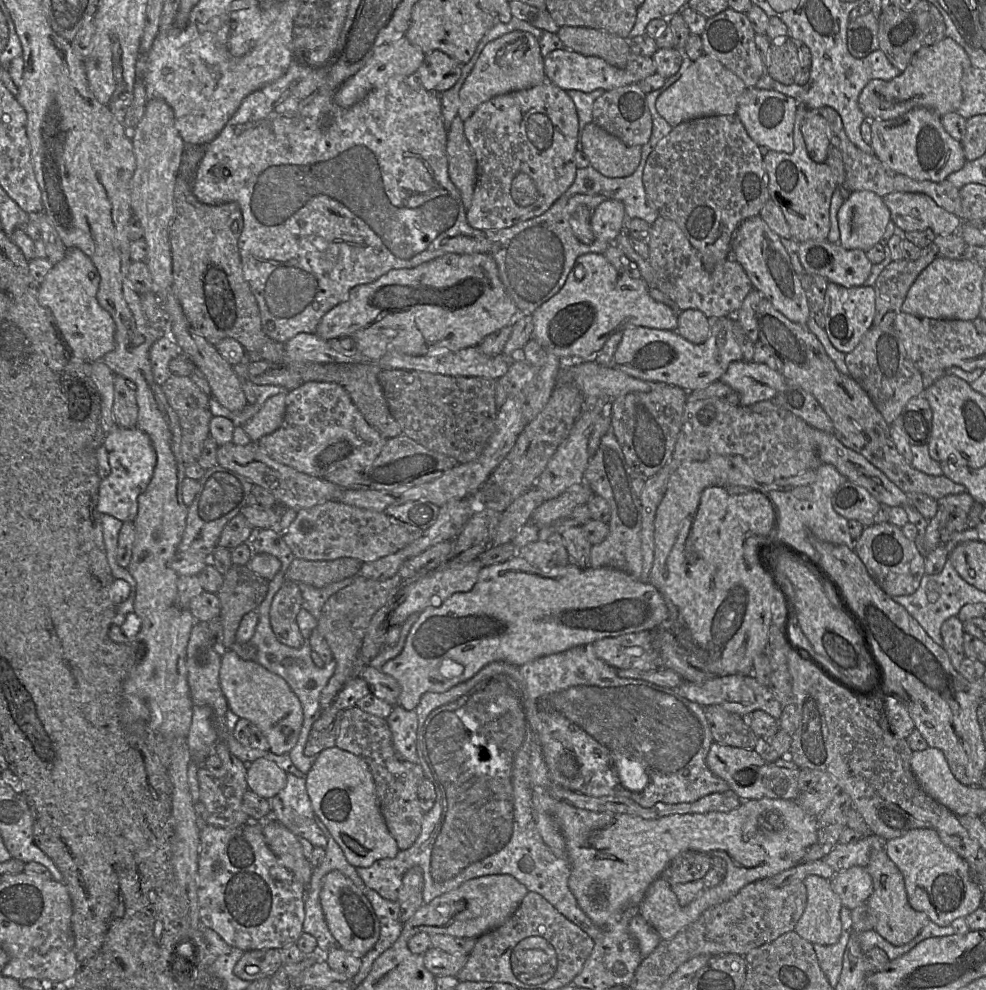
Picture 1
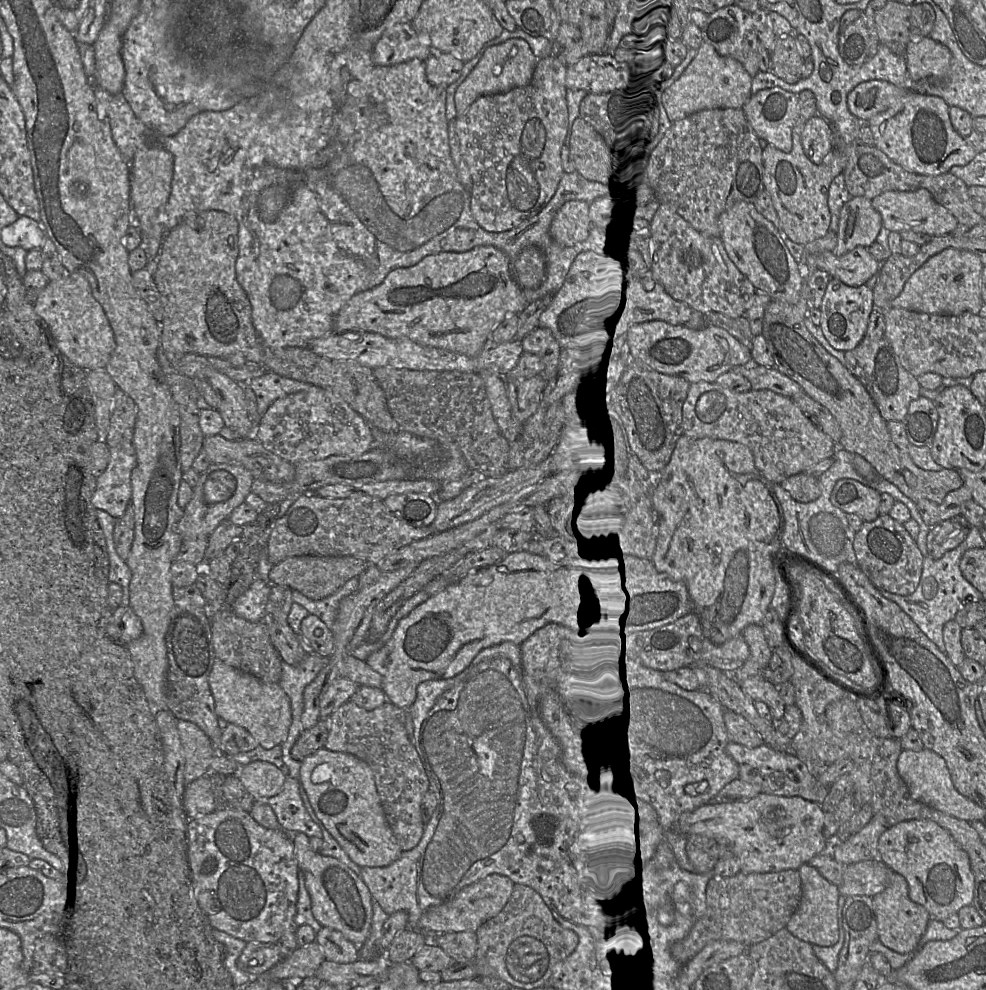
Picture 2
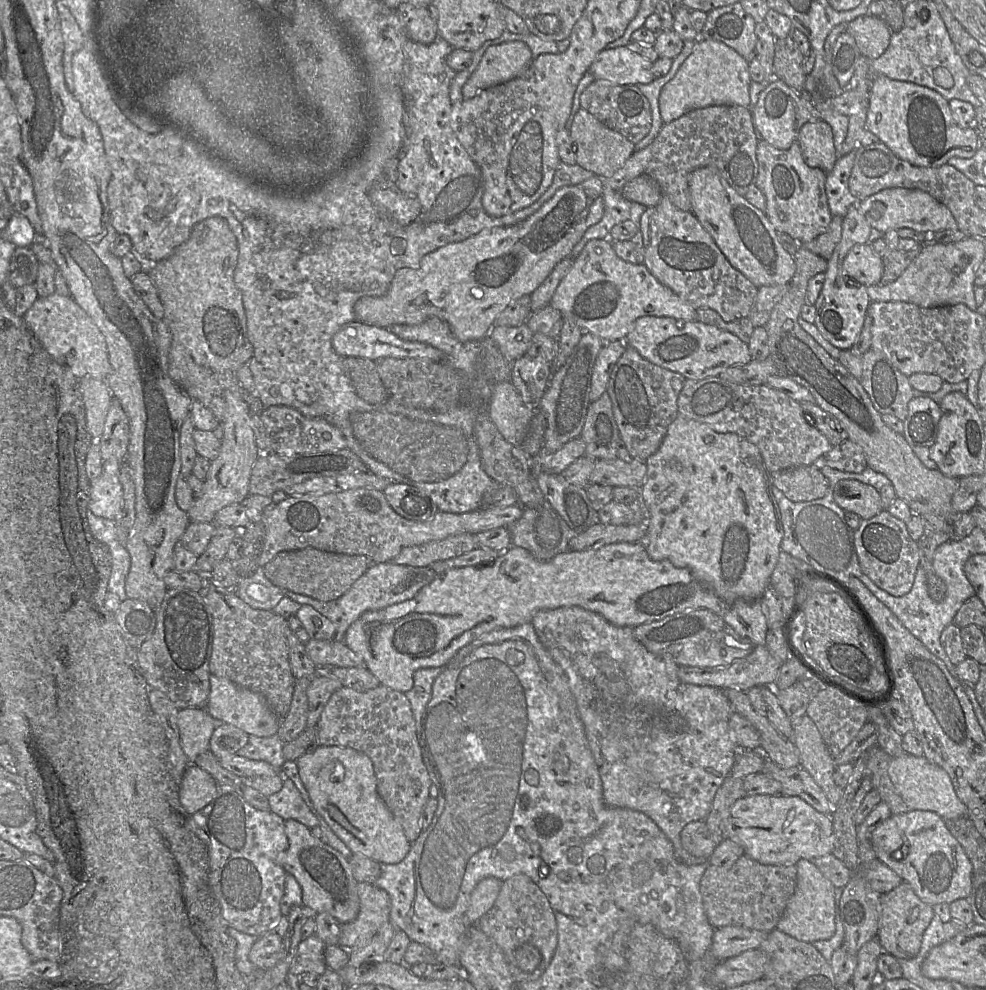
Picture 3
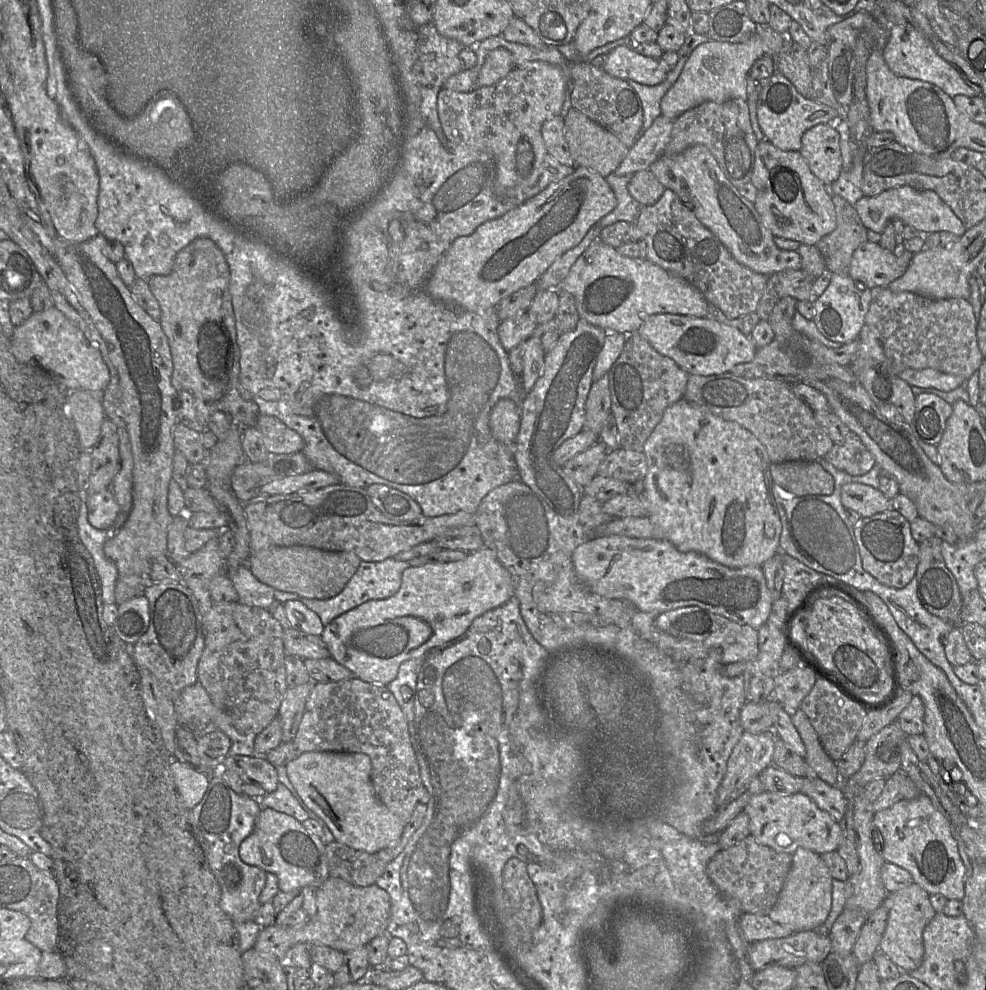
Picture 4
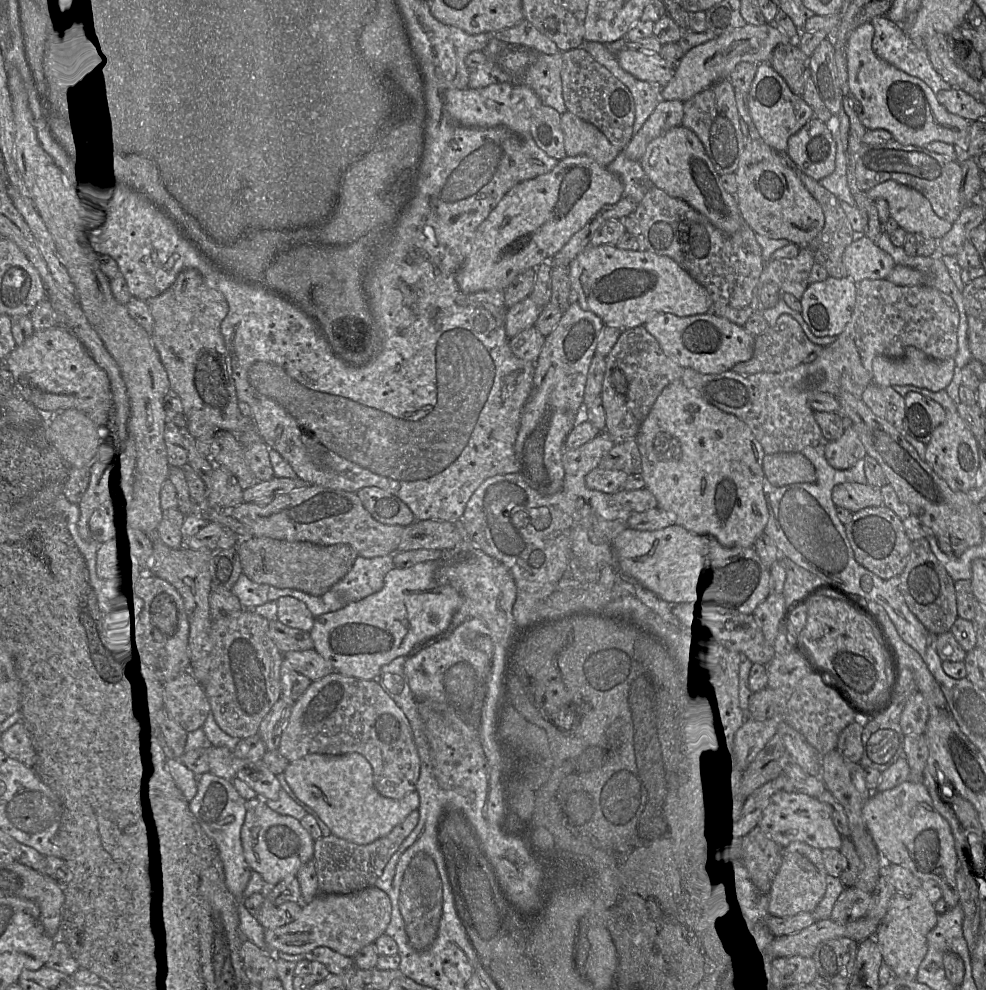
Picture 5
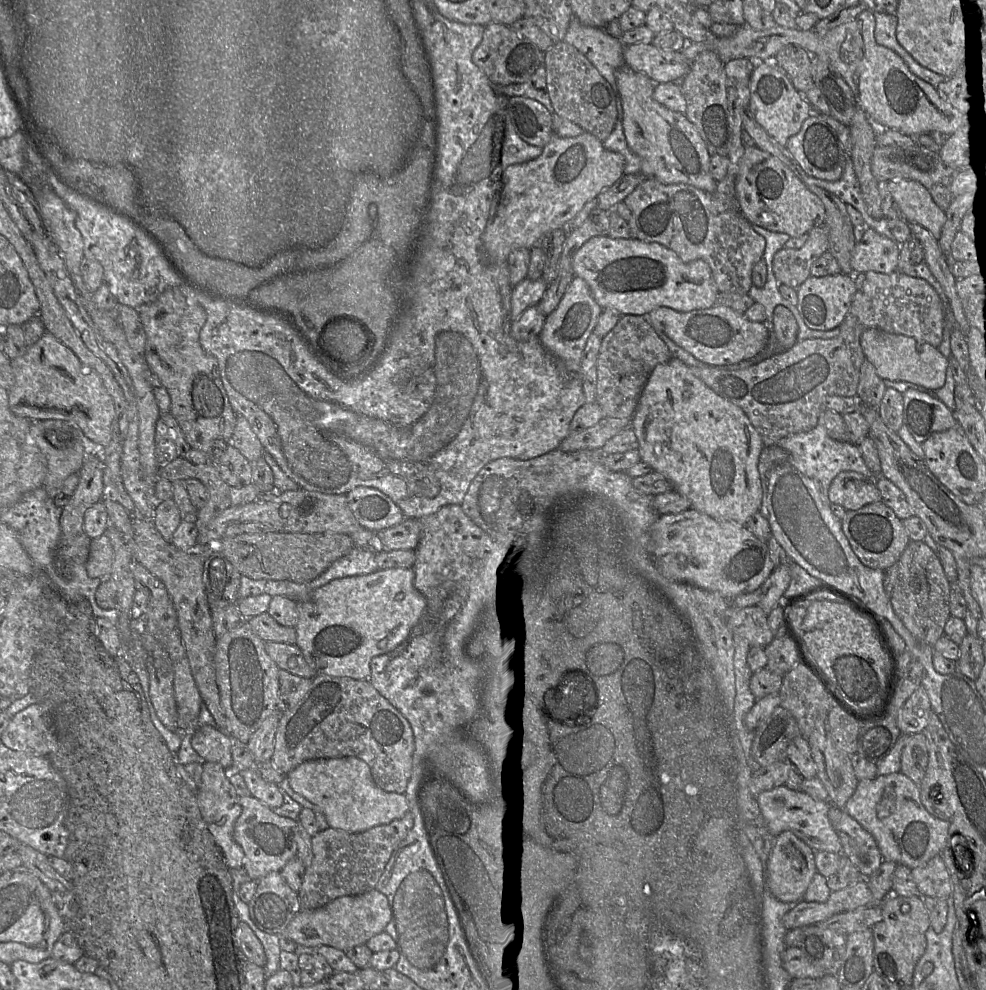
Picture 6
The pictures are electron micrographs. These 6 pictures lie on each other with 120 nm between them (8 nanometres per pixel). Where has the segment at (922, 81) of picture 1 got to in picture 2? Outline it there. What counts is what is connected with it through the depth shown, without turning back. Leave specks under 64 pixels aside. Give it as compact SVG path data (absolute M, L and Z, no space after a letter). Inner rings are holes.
M929 37L917 38L906 46L906 65L914 80L942 79L949 70L949 48ZM882 80L862 82L848 94L848 109L863 123L867 123L873 116L888 109L908 91L911 90Z

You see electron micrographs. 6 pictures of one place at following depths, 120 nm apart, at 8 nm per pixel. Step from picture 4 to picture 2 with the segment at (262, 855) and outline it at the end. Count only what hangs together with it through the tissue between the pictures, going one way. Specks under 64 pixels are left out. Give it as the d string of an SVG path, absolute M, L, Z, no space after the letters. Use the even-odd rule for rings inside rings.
M293 833L292 840L299 870L305 877L314 917L322 926L341 932L345 938L360 946L368 938L373 920L372 895L368 887L362 878L344 863L313 850L306 834Z

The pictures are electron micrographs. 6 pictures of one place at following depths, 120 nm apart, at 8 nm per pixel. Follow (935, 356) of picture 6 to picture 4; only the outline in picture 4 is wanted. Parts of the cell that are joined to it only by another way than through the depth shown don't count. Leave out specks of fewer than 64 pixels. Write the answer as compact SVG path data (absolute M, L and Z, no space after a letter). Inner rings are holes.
M908 368L899 372L898 377L906 381L910 386L935 388L944 392L954 390L966 383L960 377L933 368Z

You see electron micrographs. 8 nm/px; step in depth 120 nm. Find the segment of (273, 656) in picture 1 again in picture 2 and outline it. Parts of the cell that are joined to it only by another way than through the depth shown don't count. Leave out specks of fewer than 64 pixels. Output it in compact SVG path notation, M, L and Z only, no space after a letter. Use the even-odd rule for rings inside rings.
M317 653L307 654L295 665L282 661L282 672L279 685L283 688L290 700L292 721L288 730L286 740L281 744L282 759L289 769L289 776L300 777L301 761L291 756L291 749L304 730L301 716L304 710L303 692L305 687L311 683L319 671L328 663L328 657Z

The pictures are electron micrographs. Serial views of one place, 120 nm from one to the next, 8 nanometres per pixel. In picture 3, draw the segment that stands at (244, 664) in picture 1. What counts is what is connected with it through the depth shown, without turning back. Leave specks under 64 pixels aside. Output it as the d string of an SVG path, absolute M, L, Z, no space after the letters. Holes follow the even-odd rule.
M210 675L210 694L205 709L214 719L234 725L249 735L272 737L277 735L280 727L281 718L273 712L262 695L215 675Z

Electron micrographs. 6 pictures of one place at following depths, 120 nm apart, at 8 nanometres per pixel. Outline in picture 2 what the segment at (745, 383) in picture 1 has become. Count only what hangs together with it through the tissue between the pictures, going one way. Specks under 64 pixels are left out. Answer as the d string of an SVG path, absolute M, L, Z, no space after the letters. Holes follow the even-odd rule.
M751 364L733 369L748 379L751 389L754 390L771 390L790 398L803 391L796 381L779 372L775 367Z

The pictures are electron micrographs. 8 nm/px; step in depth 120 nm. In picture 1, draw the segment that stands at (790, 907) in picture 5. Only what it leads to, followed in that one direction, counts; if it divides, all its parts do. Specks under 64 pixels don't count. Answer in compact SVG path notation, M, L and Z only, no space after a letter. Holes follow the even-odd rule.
M809 875L803 883L807 901L794 931L812 944L835 944L841 935L839 896L832 889L830 880L823 877Z

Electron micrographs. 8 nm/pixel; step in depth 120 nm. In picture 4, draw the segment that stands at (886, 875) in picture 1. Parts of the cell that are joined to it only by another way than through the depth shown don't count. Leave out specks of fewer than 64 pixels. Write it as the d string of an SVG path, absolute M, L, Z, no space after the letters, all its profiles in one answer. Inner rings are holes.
M918 884L888 893L883 904L888 909L887 925L879 945L879 952L886 955L902 972L910 973L917 969L924 955L923 931L936 912L931 905L930 895Z

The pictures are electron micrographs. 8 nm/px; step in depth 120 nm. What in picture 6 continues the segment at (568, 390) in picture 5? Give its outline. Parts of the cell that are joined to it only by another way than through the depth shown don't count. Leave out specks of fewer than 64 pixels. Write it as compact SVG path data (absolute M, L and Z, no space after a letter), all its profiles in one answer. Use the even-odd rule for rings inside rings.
M574 276L556 309L545 317L539 339L545 349L564 364L569 373L579 373L587 339L594 331L602 310L585 280Z

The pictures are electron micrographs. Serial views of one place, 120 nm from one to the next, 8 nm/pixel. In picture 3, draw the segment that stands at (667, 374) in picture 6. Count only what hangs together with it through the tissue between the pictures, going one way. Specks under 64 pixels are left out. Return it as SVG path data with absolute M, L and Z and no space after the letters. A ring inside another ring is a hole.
M678 414L669 425L667 433L658 448L646 460L647 474L640 488L640 500L647 513L647 534L644 545L649 557L653 560L668 560L678 568L687 568L693 577L707 588L711 589L726 603L733 603L739 598L761 599L765 589L770 585L770 578L776 566L780 553L780 544L784 529L777 500L772 492L772 474L766 469L759 448L735 433L718 433L710 426Z

